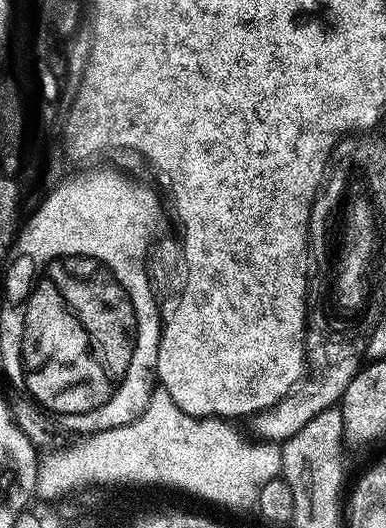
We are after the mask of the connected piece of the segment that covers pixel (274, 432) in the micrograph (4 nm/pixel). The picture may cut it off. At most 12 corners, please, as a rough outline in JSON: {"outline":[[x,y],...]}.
{"outline":[[306,331],[310,371],[260,416],[259,436],[283,443],[337,406],[361,370],[361,346]]}

